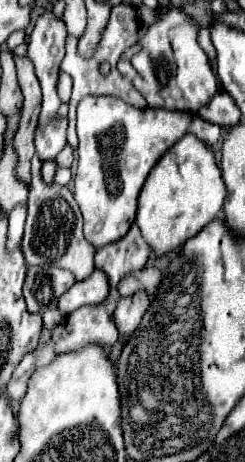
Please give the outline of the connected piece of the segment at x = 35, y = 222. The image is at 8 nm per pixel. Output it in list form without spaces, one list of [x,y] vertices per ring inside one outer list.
[[[32,158],[32,182],[28,184],[28,220],[22,238],[22,252],[28,266],[56,266],[70,270],[76,280],[94,272],[96,248],[82,234],[82,214],[68,186],[46,184],[40,172],[40,158]]]

